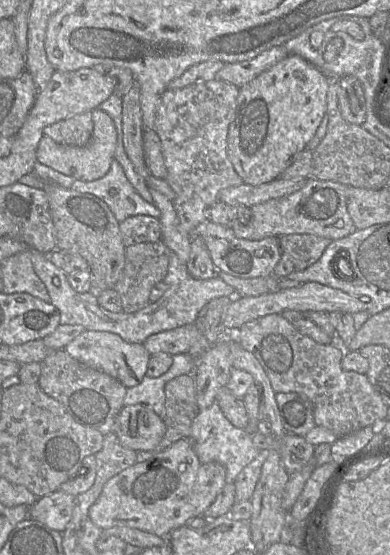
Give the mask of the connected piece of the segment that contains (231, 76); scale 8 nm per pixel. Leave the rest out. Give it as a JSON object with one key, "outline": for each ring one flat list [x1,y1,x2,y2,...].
{"outline":[[283,45,275,46,260,53,251,60,225,63,224,67,218,71,216,79,231,83,238,88,241,88,288,56,289,55]]}

